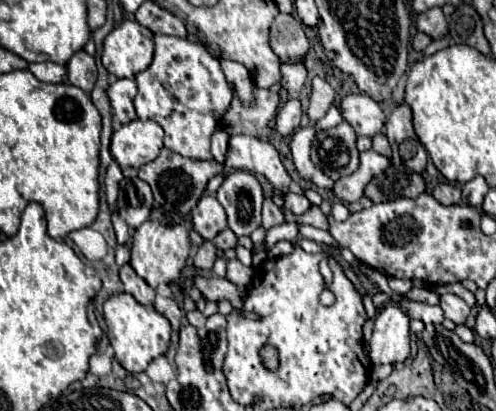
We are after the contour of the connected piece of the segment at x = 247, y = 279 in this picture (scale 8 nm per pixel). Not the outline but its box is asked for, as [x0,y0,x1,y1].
[227,259,253,285]

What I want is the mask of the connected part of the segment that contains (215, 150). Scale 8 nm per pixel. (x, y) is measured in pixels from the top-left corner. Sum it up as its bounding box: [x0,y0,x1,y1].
[211,127,229,163]

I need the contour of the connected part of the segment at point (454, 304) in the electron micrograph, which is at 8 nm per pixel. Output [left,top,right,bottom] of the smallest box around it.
[441,295,471,325]

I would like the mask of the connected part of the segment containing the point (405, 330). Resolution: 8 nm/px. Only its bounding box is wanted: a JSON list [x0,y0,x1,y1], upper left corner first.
[369,305,411,365]

